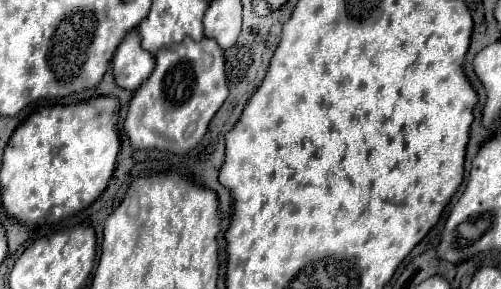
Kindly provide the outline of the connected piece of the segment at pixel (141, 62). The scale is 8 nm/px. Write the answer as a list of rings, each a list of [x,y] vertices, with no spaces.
[[[136,30],[128,32],[120,42],[112,58],[112,70],[116,84],[130,92],[138,90],[138,86],[152,74],[154,56],[142,48]]]

